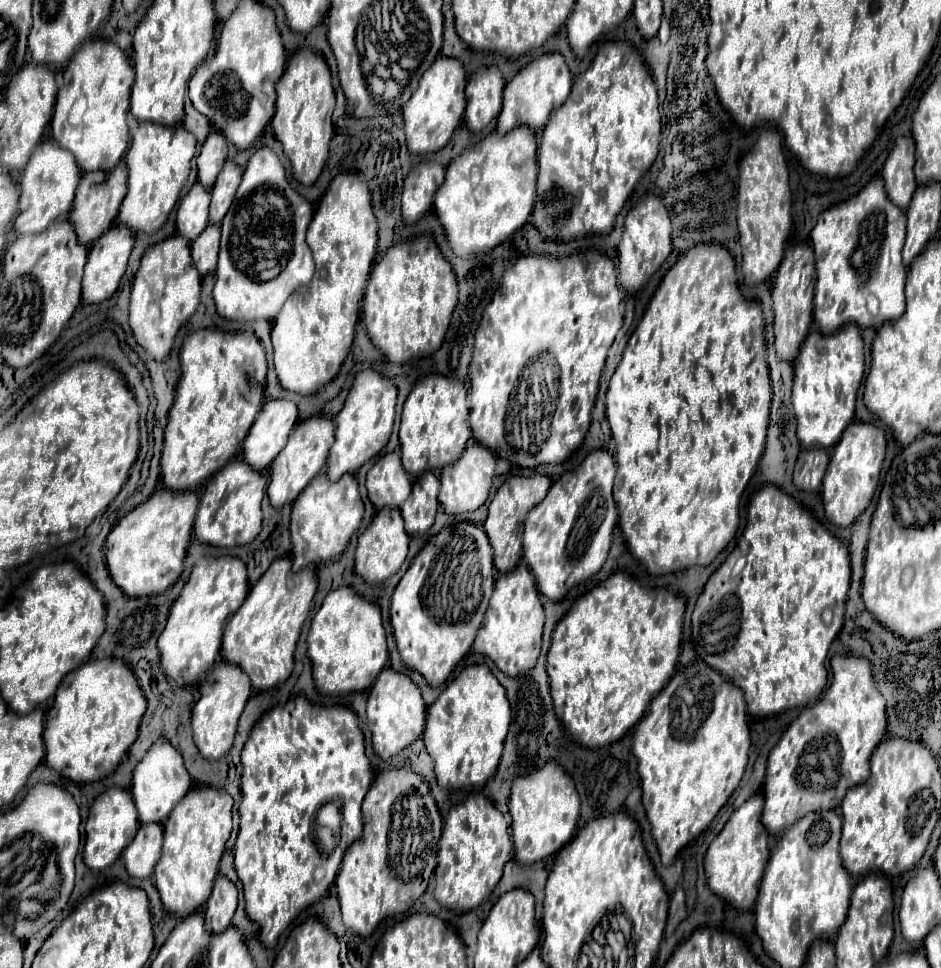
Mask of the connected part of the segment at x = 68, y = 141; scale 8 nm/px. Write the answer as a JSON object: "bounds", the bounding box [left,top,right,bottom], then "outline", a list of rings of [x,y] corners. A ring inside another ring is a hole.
{"bounds":[51,40,133,172],"outline":[[[91,40],[83,42],[81,50],[73,54],[69,66],[63,68],[63,86],[57,94],[55,112],[51,118],[51,136],[59,142],[61,148],[69,150],[83,172],[93,172],[101,168],[113,168],[119,158],[129,150],[131,138],[127,130],[127,110],[129,110],[129,94],[133,86],[133,64],[129,56],[111,40]]]}

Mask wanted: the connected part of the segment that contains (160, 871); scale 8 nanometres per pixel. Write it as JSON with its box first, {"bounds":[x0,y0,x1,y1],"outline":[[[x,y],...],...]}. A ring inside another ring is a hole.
{"bounds":[153,786,233,916],"outline":[[[193,786],[185,794],[185,802],[163,822],[163,850],[153,880],[165,910],[187,916],[207,902],[225,842],[231,836],[231,810],[233,798],[227,792],[213,786]]]}

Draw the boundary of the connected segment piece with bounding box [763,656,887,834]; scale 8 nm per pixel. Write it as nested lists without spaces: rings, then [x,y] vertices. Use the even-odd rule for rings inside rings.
[[[857,656],[831,658],[833,682],[815,702],[791,722],[767,760],[763,824],[779,834],[813,810],[837,808],[845,792],[869,778],[869,756],[887,734],[885,698],[875,686],[873,664]]]

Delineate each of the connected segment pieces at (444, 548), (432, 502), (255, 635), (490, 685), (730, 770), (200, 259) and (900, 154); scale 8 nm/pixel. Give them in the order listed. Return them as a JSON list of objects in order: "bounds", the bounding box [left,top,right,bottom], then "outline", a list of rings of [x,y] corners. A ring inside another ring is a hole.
[{"bounds":[391,520,495,686],"outline":[[[469,520],[455,522],[445,526],[439,534],[435,534],[415,556],[403,578],[399,580],[393,598],[391,598],[391,624],[393,636],[397,642],[397,650],[401,660],[417,670],[429,686],[439,686],[447,680],[457,662],[471,650],[477,630],[483,624],[485,610],[489,606],[489,598],[495,584],[495,568],[493,568],[493,548],[485,530]]]},{"bounds":[401,474,439,534],"outline":[[[421,474],[413,482],[411,496],[403,502],[401,514],[405,520],[405,530],[409,534],[425,534],[435,520],[439,508],[439,478],[435,474]]]},{"bounds":[221,558,317,690],"outline":[[[277,558],[273,566],[257,580],[247,600],[225,628],[221,656],[227,662],[239,664],[251,678],[257,690],[273,688],[277,682],[285,682],[293,670],[293,652],[301,632],[301,626],[311,610],[311,602],[317,590],[317,570],[307,566],[299,572],[291,568],[293,560]]]},{"bounds":[423,664,511,788],"outline":[[[473,664],[447,684],[439,698],[427,708],[423,742],[435,762],[437,782],[443,788],[483,786],[497,770],[503,742],[511,722],[505,688],[485,664]]]},{"bounds":[633,662,749,866],"outline":[[[703,662],[681,668],[653,698],[635,730],[633,754],[639,760],[643,806],[665,866],[711,824],[739,786],[749,746],[747,706],[741,688]]]},{"bounds":[191,224,219,274],"outline":[[[209,224],[193,242],[191,242],[191,256],[195,268],[201,274],[215,272],[217,266],[217,252],[219,252],[219,224]]]},{"bounds":[881,136,917,210],"outline":[[[899,136],[895,140],[895,148],[885,160],[881,176],[885,180],[887,196],[891,198],[893,204],[897,204],[903,210],[909,206],[909,200],[917,188],[913,164],[915,164],[915,142],[911,136]]]}]

